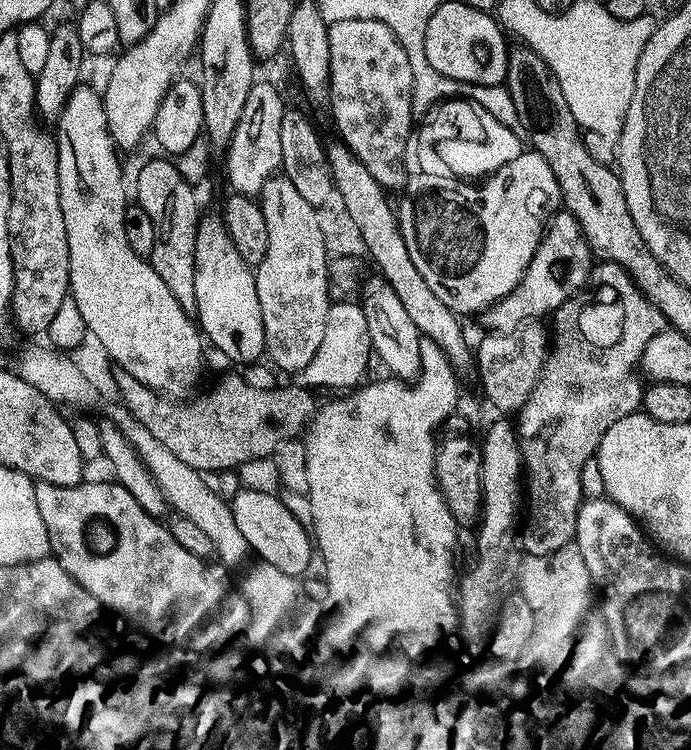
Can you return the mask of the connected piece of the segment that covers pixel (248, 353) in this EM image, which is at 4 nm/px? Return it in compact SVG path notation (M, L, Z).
M201 219L196 228L194 298L195 319L211 347L213 344L226 359L236 364L252 364L259 356L265 355L262 306L258 306L256 273L242 258L242 254L238 254L230 234L224 228L223 219Z

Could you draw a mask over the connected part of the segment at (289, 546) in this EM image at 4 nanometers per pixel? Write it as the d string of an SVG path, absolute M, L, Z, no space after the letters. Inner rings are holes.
M244 488L230 500L232 512L238 529L242 530L259 559L282 570L283 574L303 577L303 572L314 560L314 540L309 529L275 496L272 492L263 492L260 488Z

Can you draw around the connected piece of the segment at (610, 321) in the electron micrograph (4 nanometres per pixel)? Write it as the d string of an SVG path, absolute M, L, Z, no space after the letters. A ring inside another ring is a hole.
M613 260L597 263L588 283L576 295L562 302L551 320L548 359L534 390L530 390L530 398L526 398L520 407L520 421L514 424L516 436L520 439L522 472L526 477L526 508L528 504L528 528L519 529L520 544L529 556L549 556L575 541L578 510L586 496L584 467L595 457L606 430L641 407L640 359L646 350L646 342L669 327L662 310L642 294L627 270Z

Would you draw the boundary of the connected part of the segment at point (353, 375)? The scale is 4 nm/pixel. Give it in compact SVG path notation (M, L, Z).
M329 303L328 313L326 314L326 330L322 334L322 343L319 344L318 350L314 354L314 358L310 358L310 362L305 368L298 373L298 380L303 387L309 390L317 390L316 388L344 388L340 390L352 390L357 387L365 379L364 371L368 368L368 359L373 359L374 353L372 351L372 343L370 342L370 326L366 326L366 314L363 307L359 303L354 304L333 304Z

